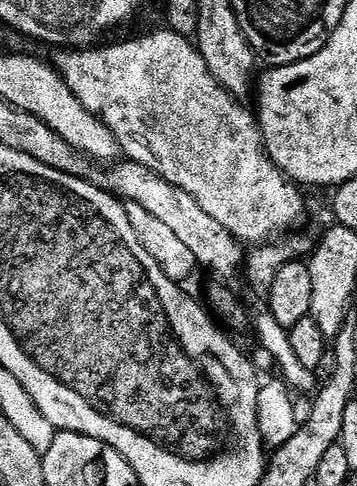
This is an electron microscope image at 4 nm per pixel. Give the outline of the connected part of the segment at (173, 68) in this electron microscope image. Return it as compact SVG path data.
M162 29L142 39L104 46L60 49L50 63L84 103L84 108L106 124L121 152L131 162L146 165L146 169L190 193L190 197L241 244L263 245L299 228L296 226L304 219L305 192L268 156L257 116L251 110L248 112L237 96L214 81L191 38Z

